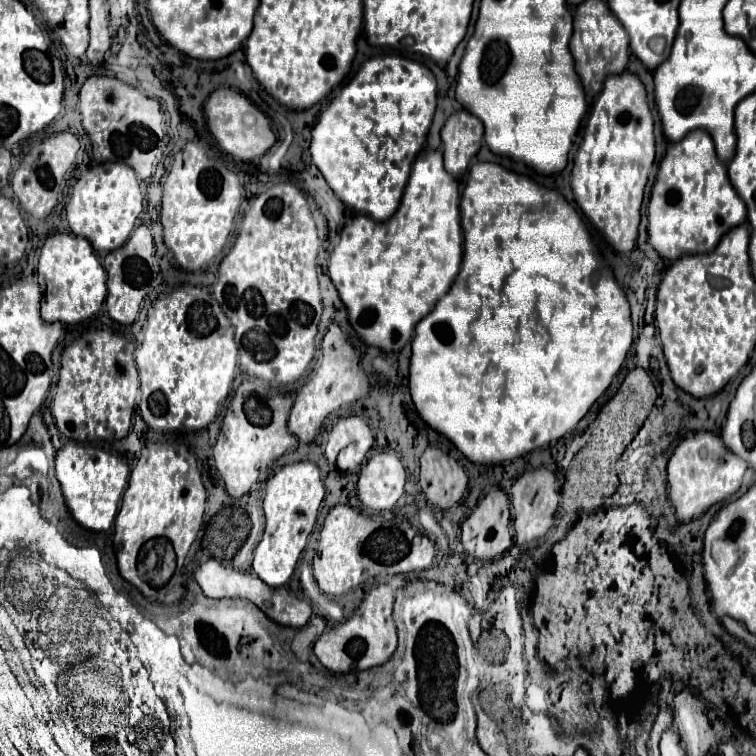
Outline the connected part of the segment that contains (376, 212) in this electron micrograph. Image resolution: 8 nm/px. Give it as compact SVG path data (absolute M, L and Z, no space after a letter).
M397 54L372 57L312 128L312 162L346 206L384 222L400 204L412 162L426 144L434 110L436 80L428 68Z

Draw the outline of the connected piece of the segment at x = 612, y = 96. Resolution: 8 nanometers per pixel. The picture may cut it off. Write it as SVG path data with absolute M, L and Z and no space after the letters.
M624 72L620 78L608 78L604 88L590 112L584 142L578 148L572 168L572 192L574 198L584 212L584 216L602 232L604 240L616 252L632 252L638 238L638 224L640 224L640 206L644 196L644 186L648 182L648 174L654 164L654 120L652 112L646 102L646 90L638 76Z

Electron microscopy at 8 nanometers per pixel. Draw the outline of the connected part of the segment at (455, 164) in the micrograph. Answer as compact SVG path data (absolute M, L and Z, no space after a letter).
M460 108L446 120L440 136L444 168L448 170L448 174L460 178L482 146L484 126L480 118Z

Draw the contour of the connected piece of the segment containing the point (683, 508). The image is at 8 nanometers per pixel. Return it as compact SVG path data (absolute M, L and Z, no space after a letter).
M692 432L674 450L668 460L668 500L676 512L680 524L700 518L710 506L736 494L742 486L742 476L746 472L746 462L736 458L718 434Z

